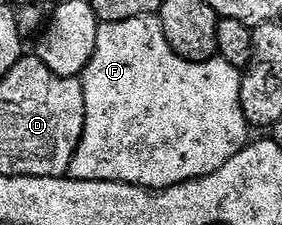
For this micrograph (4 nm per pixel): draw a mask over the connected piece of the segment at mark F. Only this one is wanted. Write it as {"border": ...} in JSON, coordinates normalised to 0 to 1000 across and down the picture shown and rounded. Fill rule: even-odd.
{"border":[[[496,71],[482,89],[440,89],[429,107],[351,111],[340,142],[340,231],[326,231],[326,267],[284,333],[291,387],[298,391],[305,529],[298,533],[291,618],[255,693],[245,787],[270,800],[408,800],[415,813],[482,818],[486,831],[518,831],[557,853],[773,760],[809,711],[844,689],[887,622],[887,604],[879,604],[887,556],[862,507],[862,476],[855,471],[865,387],[855,338],[862,333],[844,302],[809,284],[801,267],[777,249],[702,276],[674,276],[635,253],[613,204],[596,196],[571,76]]]}

